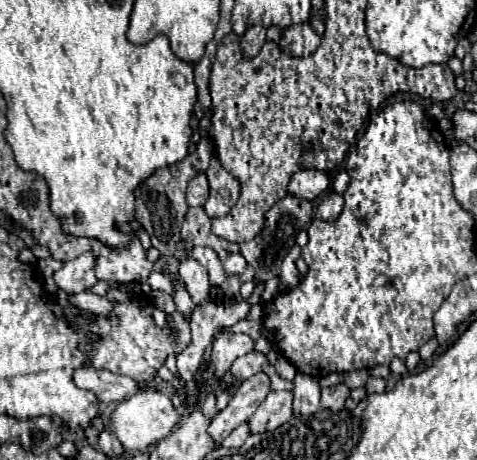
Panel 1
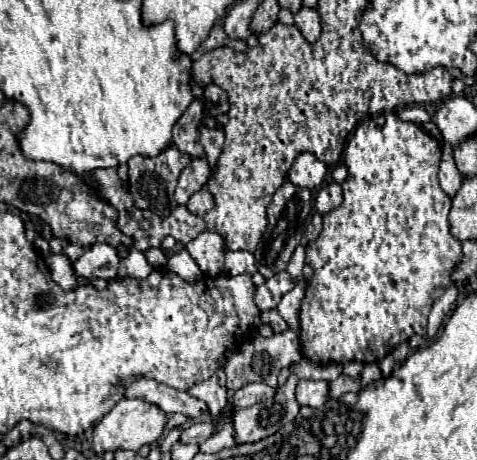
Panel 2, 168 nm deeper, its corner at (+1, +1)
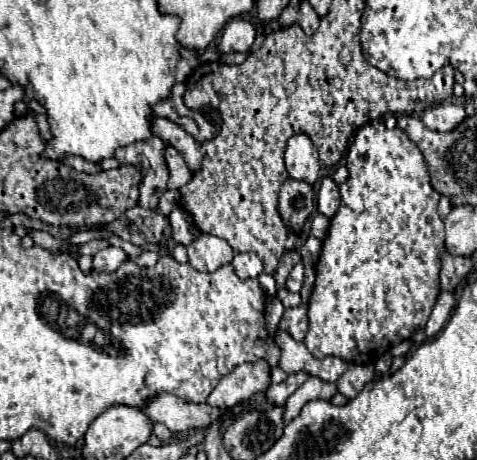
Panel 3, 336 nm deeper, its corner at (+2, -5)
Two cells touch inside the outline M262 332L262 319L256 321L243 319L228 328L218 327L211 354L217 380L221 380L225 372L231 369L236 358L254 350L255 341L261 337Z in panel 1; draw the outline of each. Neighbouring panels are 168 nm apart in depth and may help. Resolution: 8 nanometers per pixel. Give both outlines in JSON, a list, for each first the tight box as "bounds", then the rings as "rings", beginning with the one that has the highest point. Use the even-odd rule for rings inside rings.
[{"bounds":[226,319,263,341],"rings":[[[248,319],[239,320],[237,324],[226,329],[233,333],[247,334],[247,336],[251,336],[251,338],[256,341],[261,337],[263,332],[262,319],[256,321]]]},{"bounds":[211,327,255,380],"rings":[[[218,327],[212,347],[211,361],[214,375],[217,380],[221,380],[225,372],[231,369],[236,358],[254,350],[255,341],[247,334],[233,333],[224,327]]]}]

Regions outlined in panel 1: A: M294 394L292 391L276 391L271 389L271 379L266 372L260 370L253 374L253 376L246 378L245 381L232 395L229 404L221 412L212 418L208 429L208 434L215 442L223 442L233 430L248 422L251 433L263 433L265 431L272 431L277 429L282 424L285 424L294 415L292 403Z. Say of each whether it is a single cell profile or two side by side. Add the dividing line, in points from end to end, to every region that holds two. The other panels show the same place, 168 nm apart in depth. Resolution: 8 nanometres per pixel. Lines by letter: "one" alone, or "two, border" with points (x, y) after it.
A: two, border (271, 389), (259, 405), (248, 421)

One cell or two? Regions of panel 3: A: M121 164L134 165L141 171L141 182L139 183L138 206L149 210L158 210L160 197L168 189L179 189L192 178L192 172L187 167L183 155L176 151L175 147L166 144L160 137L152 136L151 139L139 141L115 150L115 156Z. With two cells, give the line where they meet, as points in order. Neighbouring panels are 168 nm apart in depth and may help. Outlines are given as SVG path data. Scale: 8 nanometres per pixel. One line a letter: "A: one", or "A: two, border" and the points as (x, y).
A: two, border (166, 144), (163, 157), (169, 173), (168, 188)

